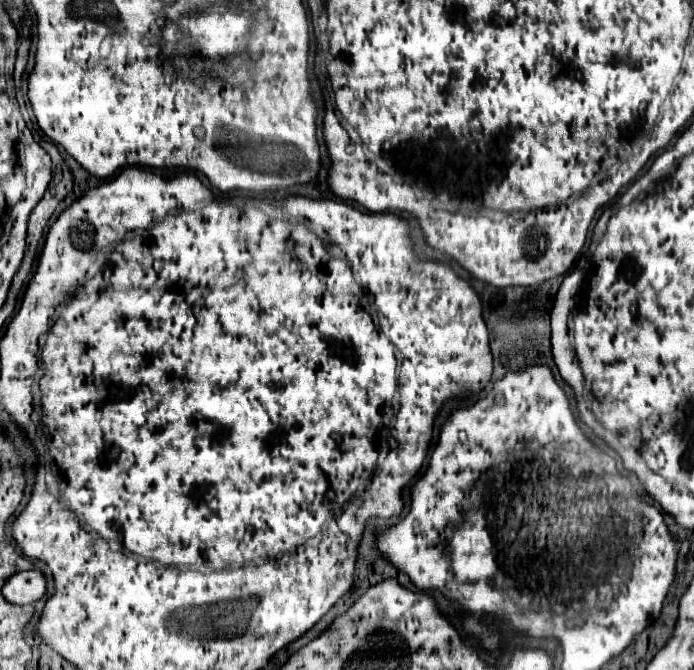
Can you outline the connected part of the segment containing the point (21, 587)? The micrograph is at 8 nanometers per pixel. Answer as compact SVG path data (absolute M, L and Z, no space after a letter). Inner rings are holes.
M27 570L13 574L3 586L3 596L7 602L17 606L35 604L47 592L47 580L39 570Z

